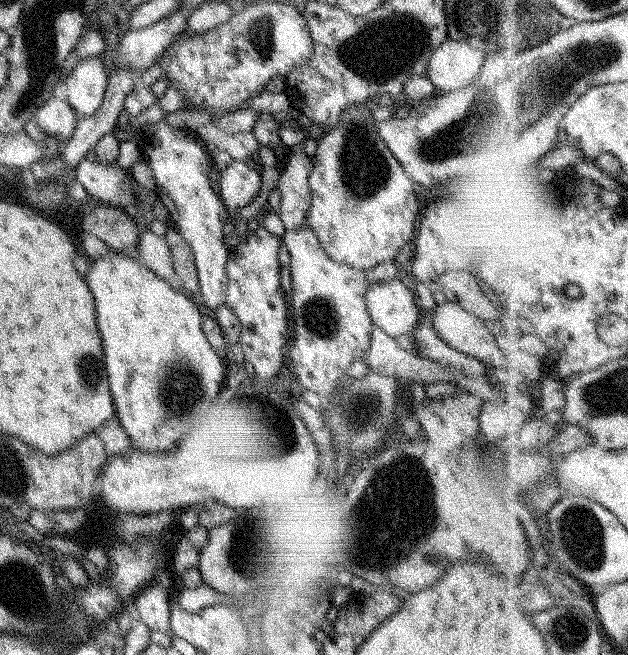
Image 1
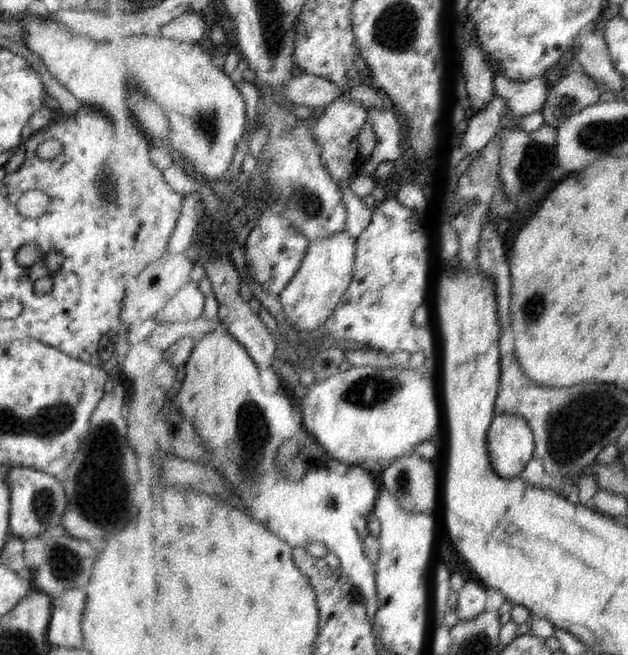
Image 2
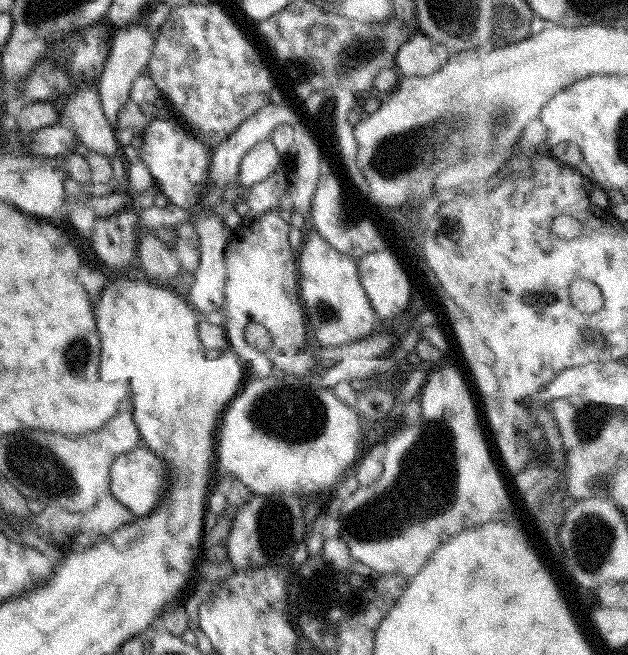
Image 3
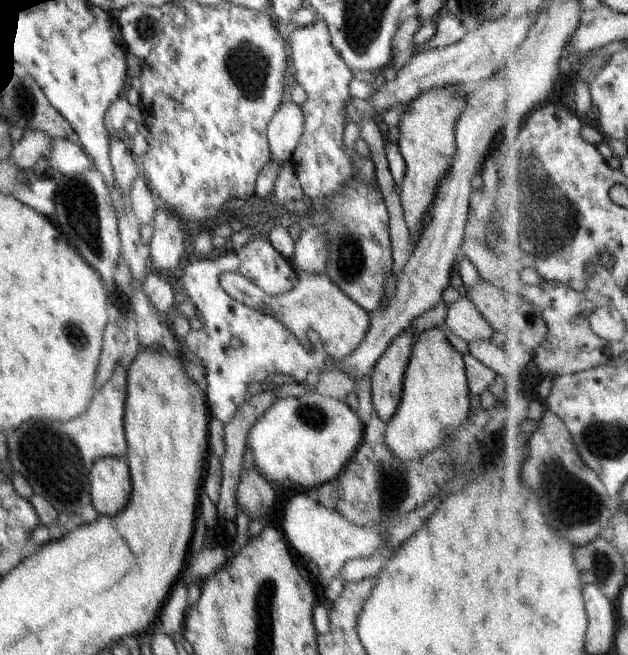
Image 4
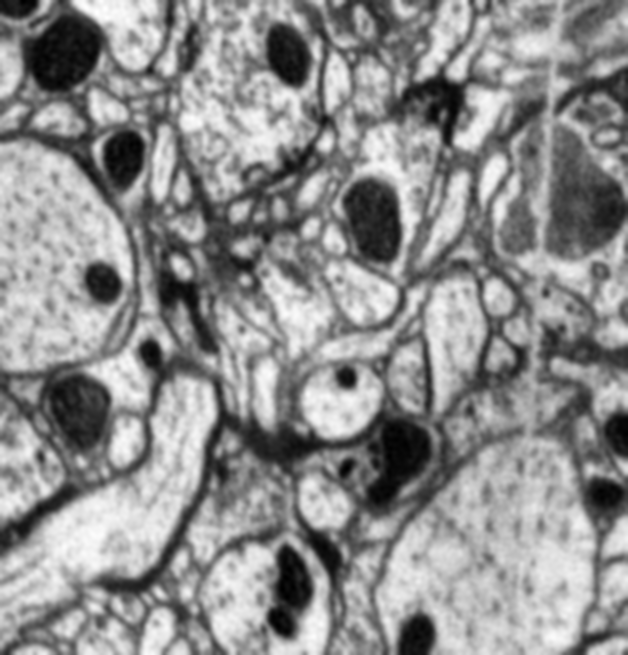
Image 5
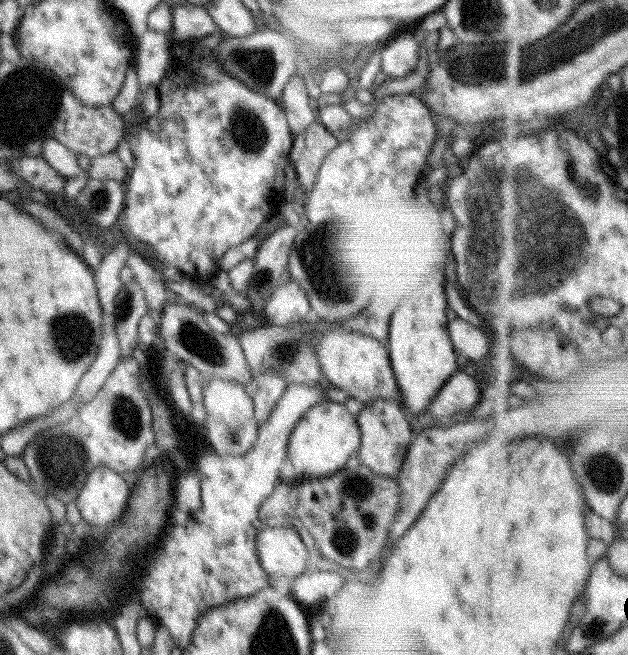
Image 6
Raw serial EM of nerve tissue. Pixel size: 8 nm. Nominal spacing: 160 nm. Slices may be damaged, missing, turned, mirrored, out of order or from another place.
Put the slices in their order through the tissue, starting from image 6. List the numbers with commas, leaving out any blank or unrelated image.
6, 5, 4, 2, 3, 1

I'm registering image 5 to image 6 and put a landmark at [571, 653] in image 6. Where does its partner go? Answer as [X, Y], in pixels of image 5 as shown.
[594, 615]

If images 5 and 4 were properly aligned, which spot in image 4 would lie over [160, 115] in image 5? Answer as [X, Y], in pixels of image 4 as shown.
[121, 157]

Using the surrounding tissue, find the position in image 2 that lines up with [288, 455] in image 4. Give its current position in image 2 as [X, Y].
[369, 425]

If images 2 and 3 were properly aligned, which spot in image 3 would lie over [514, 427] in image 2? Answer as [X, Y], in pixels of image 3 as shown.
[125, 465]

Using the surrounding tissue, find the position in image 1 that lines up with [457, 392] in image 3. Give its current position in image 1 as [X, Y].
[423, 403]

